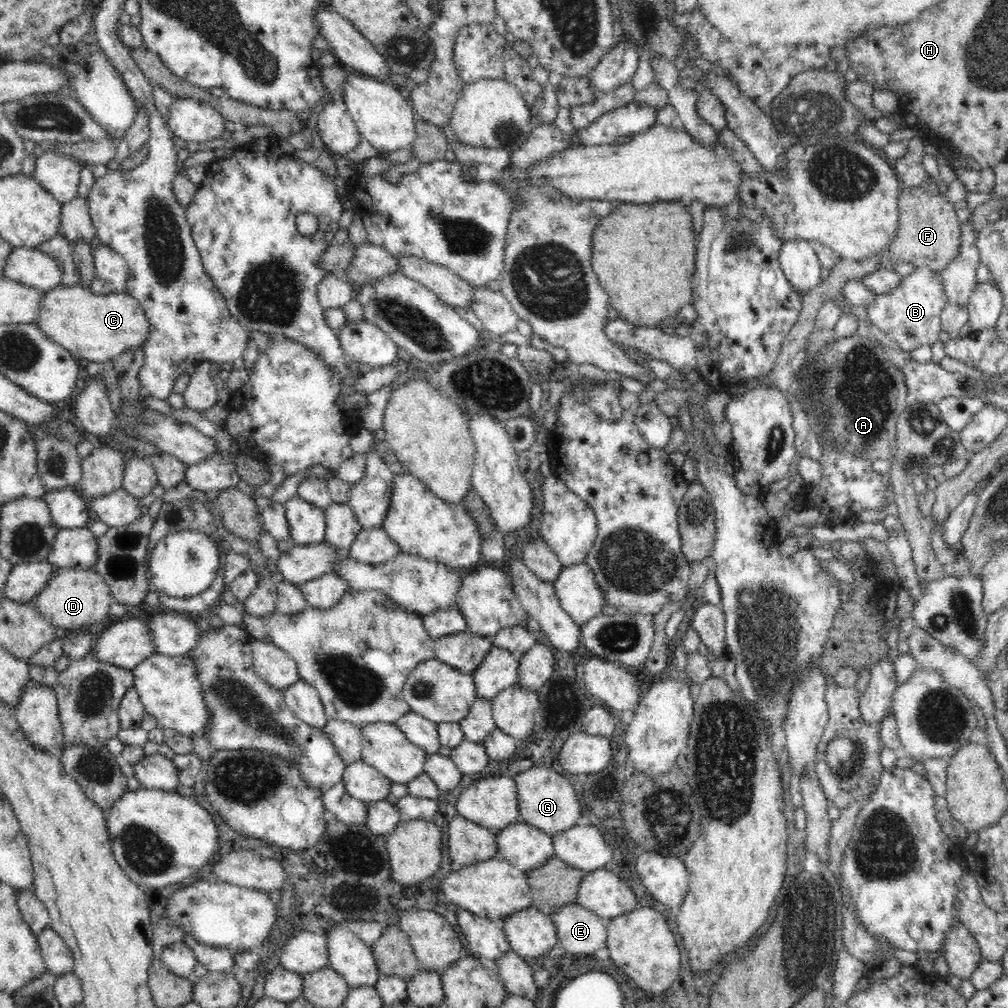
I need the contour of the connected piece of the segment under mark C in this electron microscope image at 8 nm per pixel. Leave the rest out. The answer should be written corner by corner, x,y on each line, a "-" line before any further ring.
80,283
54,286
43,294
35,325
56,344
74,356
92,362
108,362
126,349
135,350
145,344
150,325
142,306
126,292
95,294

